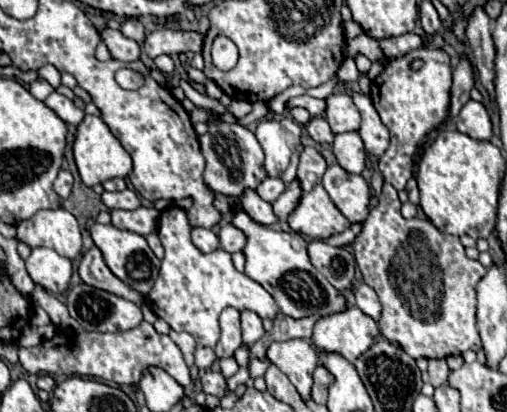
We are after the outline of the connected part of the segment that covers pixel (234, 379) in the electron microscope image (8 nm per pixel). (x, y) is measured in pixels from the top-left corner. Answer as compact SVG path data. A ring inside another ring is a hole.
M238 369L238 373L234 373L232 377L226 379L226 385L228 385L228 391L236 391L240 385L244 385L248 381L248 369Z

